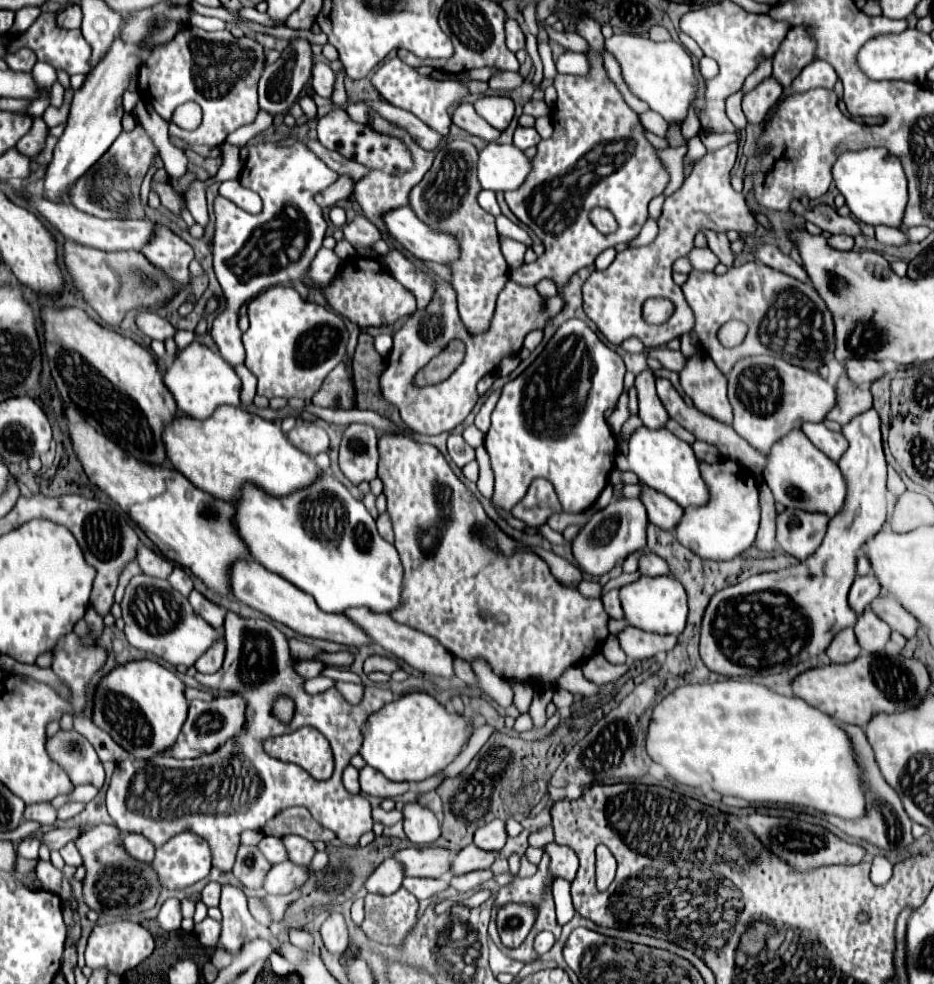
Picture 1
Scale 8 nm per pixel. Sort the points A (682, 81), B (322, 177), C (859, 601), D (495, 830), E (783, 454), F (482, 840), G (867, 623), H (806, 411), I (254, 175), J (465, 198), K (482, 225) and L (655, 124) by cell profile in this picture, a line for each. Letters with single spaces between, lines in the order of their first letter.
A
B I
C
D F
E
G
H
J K
L

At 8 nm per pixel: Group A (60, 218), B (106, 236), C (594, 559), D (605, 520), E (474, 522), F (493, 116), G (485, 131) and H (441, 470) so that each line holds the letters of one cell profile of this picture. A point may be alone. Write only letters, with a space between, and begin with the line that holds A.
A B
C D
E H
F
G

